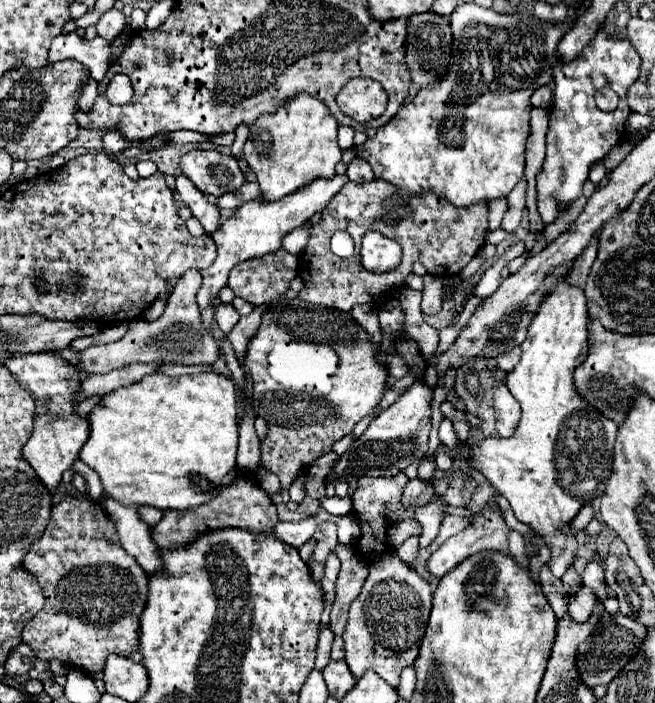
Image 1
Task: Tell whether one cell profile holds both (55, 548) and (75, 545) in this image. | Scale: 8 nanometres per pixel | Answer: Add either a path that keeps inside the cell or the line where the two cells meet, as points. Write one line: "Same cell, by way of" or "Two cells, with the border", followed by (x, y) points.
Same cell, by way of (64, 542)

